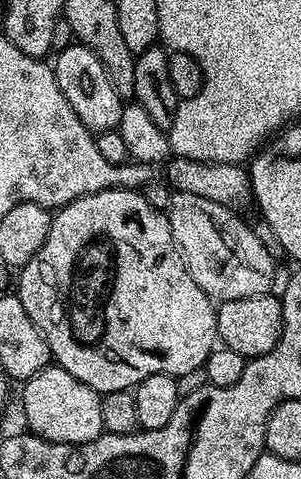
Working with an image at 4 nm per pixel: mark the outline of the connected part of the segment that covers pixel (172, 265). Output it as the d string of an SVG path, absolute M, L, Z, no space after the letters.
M101 191L80 197L67 207L57 208L44 245L40 245L36 257L32 257L32 261L28 261L17 272L16 287L17 283L18 299L28 312L28 317L32 317L36 329L40 329L44 341L48 341L53 362L68 373L72 373L76 381L84 381L84 385L88 385L93 391L99 393L131 390L137 387L140 381L144 381L144 377L152 377L156 373L177 377L191 373L197 367L205 368L206 358L219 342L215 300L207 296L189 275L185 261L180 257L178 246L174 243L169 218L161 210L153 208L144 195L137 191Z

